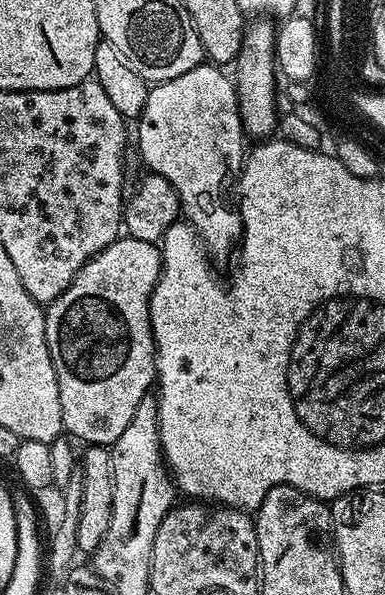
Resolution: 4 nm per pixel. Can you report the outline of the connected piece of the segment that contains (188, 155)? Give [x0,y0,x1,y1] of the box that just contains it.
[135,62,247,265]

